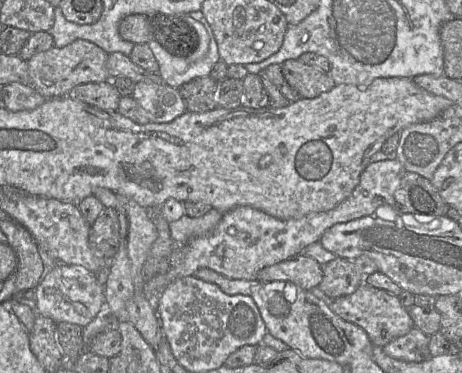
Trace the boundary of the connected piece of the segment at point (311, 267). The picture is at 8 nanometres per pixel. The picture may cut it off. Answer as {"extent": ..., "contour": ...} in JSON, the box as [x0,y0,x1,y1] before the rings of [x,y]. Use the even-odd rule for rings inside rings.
{"extent":[256,254,322,291],"contour":[[[298,254],[293,258],[261,269],[256,275],[256,280],[288,281],[310,291],[320,284],[322,277],[322,265],[309,256]]]}

